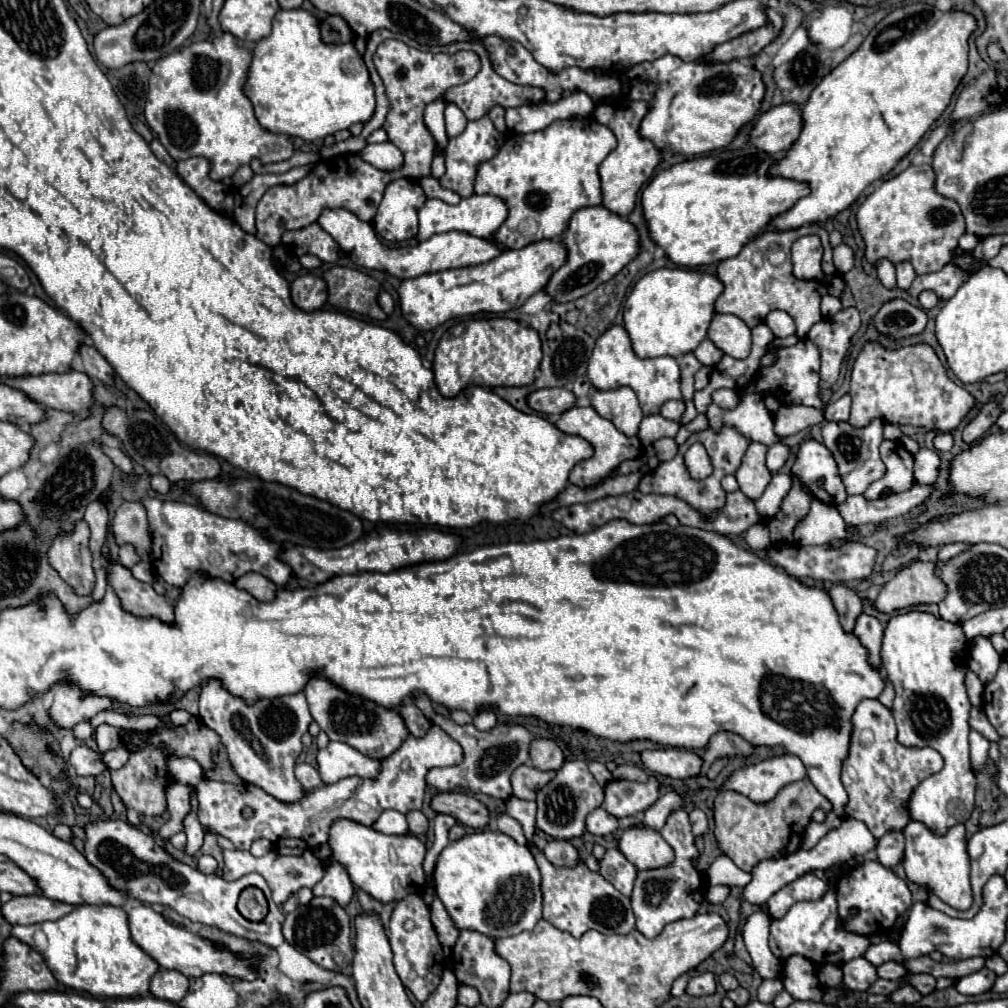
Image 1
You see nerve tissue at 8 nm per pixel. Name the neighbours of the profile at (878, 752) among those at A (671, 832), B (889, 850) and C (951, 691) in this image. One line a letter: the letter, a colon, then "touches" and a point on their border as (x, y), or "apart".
A: apart
B: touches (889, 832)
C: touches (915, 747)

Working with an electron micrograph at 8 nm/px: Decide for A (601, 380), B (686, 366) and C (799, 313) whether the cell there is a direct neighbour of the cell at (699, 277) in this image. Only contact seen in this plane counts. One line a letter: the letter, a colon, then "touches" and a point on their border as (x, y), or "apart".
A: touches (634, 350)
B: touches (684, 353)
C: touches (720, 293)

